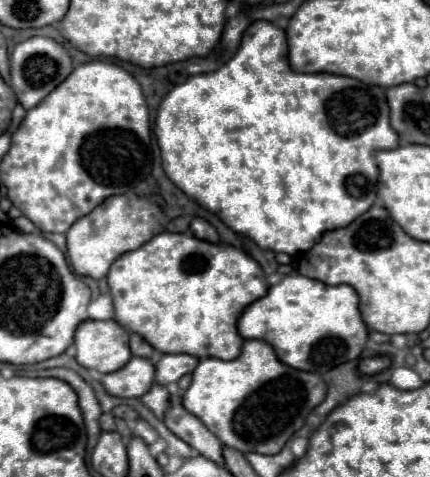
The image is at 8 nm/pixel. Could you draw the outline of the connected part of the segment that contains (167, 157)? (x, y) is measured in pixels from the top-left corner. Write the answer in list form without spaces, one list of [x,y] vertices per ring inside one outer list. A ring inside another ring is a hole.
[[[257,20],[249,24],[249,28],[243,32],[239,50],[225,66],[209,74],[197,74],[197,76],[187,78],[183,84],[177,84],[163,98],[157,118],[155,118],[155,136],[161,150],[163,170],[179,190],[183,190],[191,200],[195,200],[199,206],[203,206],[205,210],[215,214],[219,220],[223,220],[223,224],[229,226],[233,232],[249,236],[259,248],[285,252],[289,256],[295,256],[297,252],[307,252],[317,240],[321,240],[325,232],[349,226],[357,216],[367,212],[371,204],[375,202],[375,190],[377,190],[375,188],[377,164],[373,160],[373,152],[399,146],[399,136],[393,132],[393,128],[389,128],[389,106],[385,104],[383,88],[369,86],[347,76],[293,72],[285,56],[285,32],[273,22],[265,22],[265,20]]]

